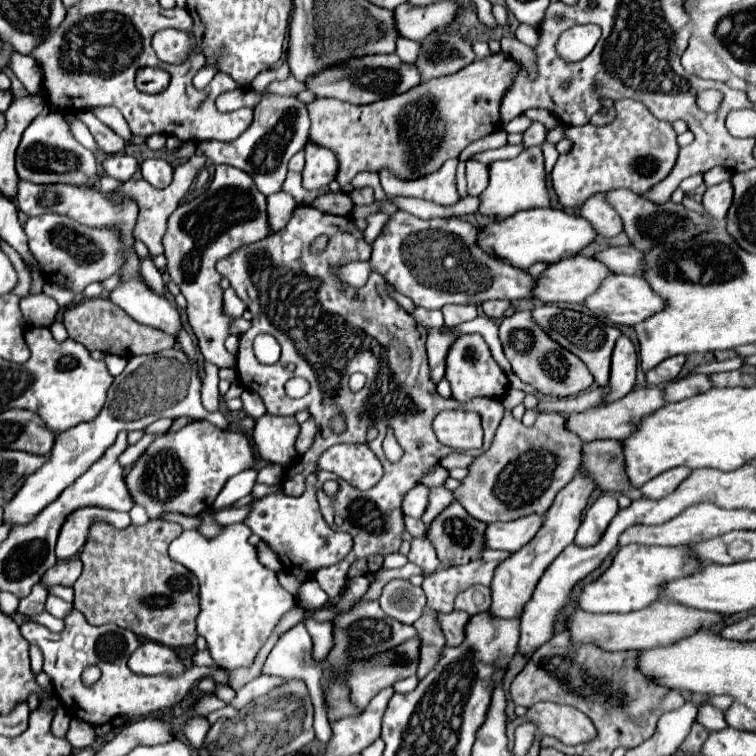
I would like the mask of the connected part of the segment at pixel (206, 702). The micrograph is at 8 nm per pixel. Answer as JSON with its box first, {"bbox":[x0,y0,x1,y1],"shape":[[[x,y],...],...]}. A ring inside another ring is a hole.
{"bbox":[194,694,226,716],"shape":[[[206,694],[206,696],[200,698],[200,702],[194,706],[194,710],[196,710],[196,714],[206,716],[206,714],[210,714],[212,710],[218,710],[218,708],[222,708],[222,706],[226,706],[226,702],[218,700],[218,698],[212,696],[212,694]]]}

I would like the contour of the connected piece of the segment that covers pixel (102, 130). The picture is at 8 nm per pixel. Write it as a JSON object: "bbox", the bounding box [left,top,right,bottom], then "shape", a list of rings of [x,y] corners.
{"bbox":[78,110,124,154],"shape":[[[84,110],[84,112],[78,112],[78,118],[90,128],[92,136],[96,138],[100,150],[104,150],[106,154],[116,154],[116,152],[122,152],[124,150],[124,140],[112,130],[112,128],[106,128],[106,124],[102,124],[92,110]]]}

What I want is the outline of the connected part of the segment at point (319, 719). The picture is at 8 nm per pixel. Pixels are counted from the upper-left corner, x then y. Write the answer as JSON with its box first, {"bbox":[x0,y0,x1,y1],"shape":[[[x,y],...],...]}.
{"bbox":[264,624,332,746],"shape":[[[298,624],[294,628],[290,628],[288,632],[284,632],[280,636],[280,640],[276,642],[274,650],[270,652],[266,664],[264,664],[264,674],[272,674],[272,676],[282,676],[282,678],[298,678],[304,680],[304,684],[308,686],[308,692],[312,696],[312,704],[314,704],[314,730],[316,730],[316,738],[328,746],[330,738],[332,738],[332,728],[330,722],[326,718],[326,708],[324,708],[324,690],[322,690],[322,664],[316,662],[312,658],[312,638],[308,634],[308,630],[304,628],[304,624]]]}

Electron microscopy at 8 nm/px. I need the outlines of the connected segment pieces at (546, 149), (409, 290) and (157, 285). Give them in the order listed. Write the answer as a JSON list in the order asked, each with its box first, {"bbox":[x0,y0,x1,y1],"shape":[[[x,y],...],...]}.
[{"bbox":[542,140,560,172],"shape":[[[548,140],[542,144],[542,152],[544,152],[544,158],[546,158],[546,172],[552,172],[552,168],[554,168],[560,154],[558,154],[556,146],[552,142],[548,142]]]},{"bbox":[336,210,536,310],"shape":[[[398,210],[396,214],[392,214],[390,222],[372,244],[372,258],[367,262],[348,262],[340,266],[336,274],[342,282],[360,288],[370,276],[366,272],[366,264],[370,270],[382,274],[394,290],[414,300],[416,306],[424,306],[430,310],[442,308],[446,304],[480,306],[486,300],[498,298],[530,298],[536,286],[536,278],[530,276],[526,270],[514,268],[500,258],[484,252],[478,246],[478,234],[480,228],[462,218],[420,220],[404,210]]]},{"bbox":[138,256,166,296],"shape":[[[152,256],[148,260],[144,260],[138,268],[138,274],[142,278],[142,282],[158,296],[166,296],[166,286],[164,286],[164,280],[162,280],[162,274],[158,272],[158,268],[154,266],[152,262]]]}]

